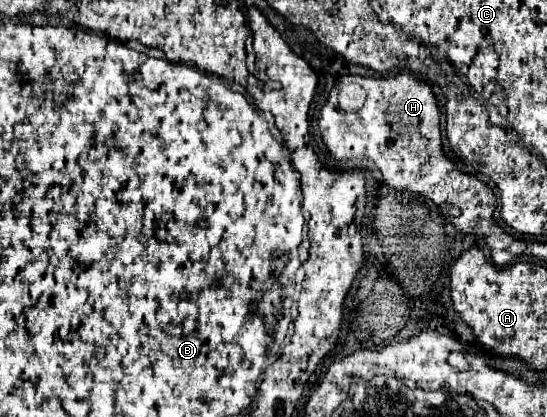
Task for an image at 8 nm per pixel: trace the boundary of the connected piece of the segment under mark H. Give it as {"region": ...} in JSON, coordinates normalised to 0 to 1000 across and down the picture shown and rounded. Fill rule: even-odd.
{"region":[[[726,177],[718,187],[693,187],[693,192],[664,187],[664,182],[631,182],[623,192],[623,201],[638,201],[638,197],[653,197],[671,221],[671,240],[660,264],[631,269],[616,249],[620,206],[605,221],[598,249],[587,264],[587,283],[583,283],[583,317],[590,326],[590,341],[605,360],[605,369],[620,384],[664,379],[664,374],[682,384],[689,393],[689,403],[697,408],[707,446],[726,451],[726,456],[748,456],[748,460],[788,475],[814,508],[810,518],[828,542],[835,542],[850,561],[868,561],[890,580],[905,633],[912,633],[912,638],[931,633],[938,624],[938,609],[920,609],[920,566],[912,566],[912,556],[909,556],[912,542],[901,523],[905,489],[909,489],[901,456],[887,436],[879,436],[872,422],[857,422],[857,417],[843,412],[810,365],[810,336],[806,336],[806,307],[803,307],[806,273],[803,273],[803,249],[799,249],[799,235],[795,235],[788,206],[781,197],[770,197],[755,177]]]}

